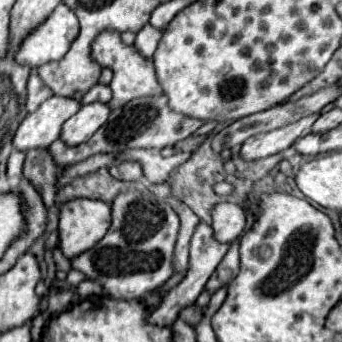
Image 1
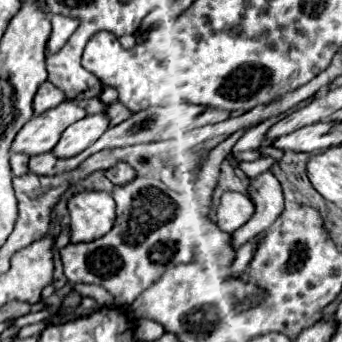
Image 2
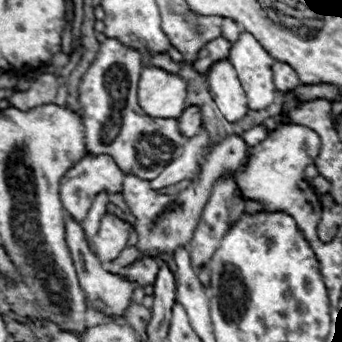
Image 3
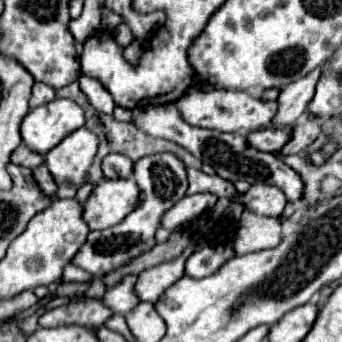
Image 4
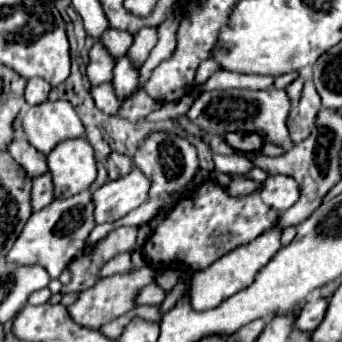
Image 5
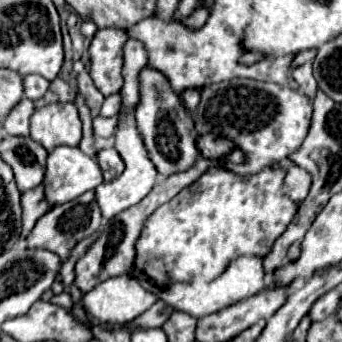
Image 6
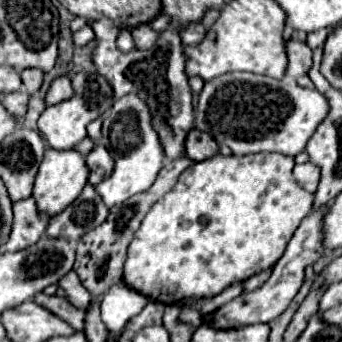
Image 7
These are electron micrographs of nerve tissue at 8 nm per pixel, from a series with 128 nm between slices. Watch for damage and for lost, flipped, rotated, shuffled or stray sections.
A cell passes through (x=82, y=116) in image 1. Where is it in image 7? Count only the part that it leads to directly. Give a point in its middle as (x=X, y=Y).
(x=60, y=179)

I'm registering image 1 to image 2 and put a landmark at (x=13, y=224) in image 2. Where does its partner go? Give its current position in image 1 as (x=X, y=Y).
(x=12, y=221)

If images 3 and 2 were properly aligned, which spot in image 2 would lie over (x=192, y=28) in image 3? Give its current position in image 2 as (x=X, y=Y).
(x=30, y=200)

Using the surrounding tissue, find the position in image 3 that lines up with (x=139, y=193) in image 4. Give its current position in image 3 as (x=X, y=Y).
(x=160, y=134)

